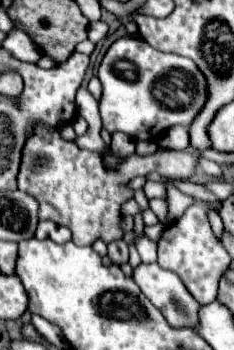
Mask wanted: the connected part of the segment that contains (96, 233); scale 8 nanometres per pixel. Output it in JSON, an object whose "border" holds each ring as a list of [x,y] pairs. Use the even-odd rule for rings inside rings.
{"border":[[[36,126],[30,136],[26,138],[26,144],[22,148],[22,160],[20,160],[20,172],[18,172],[18,190],[26,190],[28,194],[34,194],[40,202],[40,220],[52,220],[60,226],[68,226],[72,232],[72,242],[78,246],[92,246],[96,240],[114,242],[122,238],[122,214],[120,208],[126,200],[134,196],[134,190],[128,188],[128,182],[136,176],[148,176],[150,172],[158,172],[166,178],[190,178],[196,172],[196,158],[188,152],[174,152],[174,150],[158,150],[150,156],[138,156],[132,154],[128,158],[122,158],[118,168],[108,168],[104,158],[112,156],[110,150],[102,152],[90,152],[76,146],[76,142],[64,140],[56,128],[48,126]]]}

